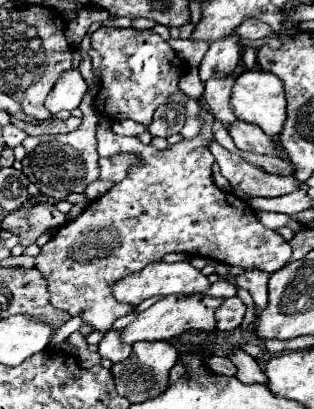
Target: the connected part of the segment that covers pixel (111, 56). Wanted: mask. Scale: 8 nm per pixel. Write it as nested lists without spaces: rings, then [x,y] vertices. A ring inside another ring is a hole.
[[[100,27],[90,35],[92,47],[102,53],[102,85],[96,95],[96,109],[102,117],[122,121],[132,119],[150,125],[158,105],[170,101],[186,101],[178,89],[178,79],[184,73],[184,63],[176,51],[152,31],[136,31],[132,27]]]

